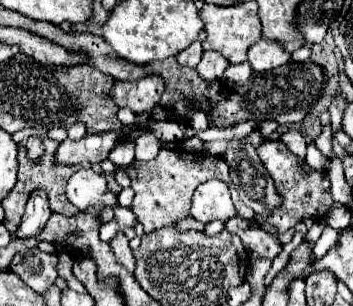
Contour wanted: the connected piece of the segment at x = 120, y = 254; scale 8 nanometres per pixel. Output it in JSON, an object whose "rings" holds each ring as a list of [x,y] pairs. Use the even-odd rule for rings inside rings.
{"rings":[[[122,231],[114,235],[114,239],[110,241],[110,247],[112,247],[116,259],[132,273],[132,269],[136,267],[136,265],[134,265],[134,255],[132,255],[132,249],[130,249],[130,245],[128,245],[128,239],[124,237]]]}

